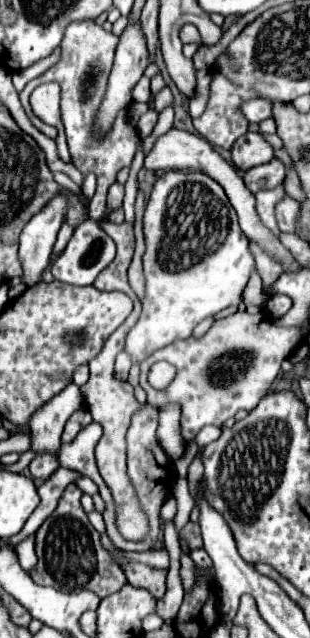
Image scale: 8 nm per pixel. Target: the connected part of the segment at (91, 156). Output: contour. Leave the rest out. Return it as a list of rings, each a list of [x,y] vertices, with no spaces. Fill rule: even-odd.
[[[82,20],[82,22],[72,22],[66,28],[64,40],[60,44],[62,48],[62,58],[56,66],[52,66],[50,70],[46,70],[40,78],[32,80],[26,84],[26,88],[20,92],[20,102],[30,118],[30,122],[48,138],[54,138],[54,130],[50,126],[46,126],[44,122],[40,122],[34,112],[30,110],[28,104],[28,96],[30,92],[44,84],[44,82],[52,82],[56,80],[61,90],[60,113],[61,120],[64,124],[66,140],[71,154],[71,163],[83,174],[92,172],[98,178],[98,188],[94,194],[94,198],[90,200],[90,218],[92,220],[104,220],[106,218],[106,194],[108,188],[116,182],[116,174],[124,168],[130,166],[134,154],[136,154],[136,144],[138,144],[138,136],[136,132],[128,126],[128,116],[120,114],[118,122],[114,122],[114,130],[104,136],[101,140],[94,138],[94,110],[98,110],[98,102],[102,100],[102,94],[106,90],[106,78],[110,74],[110,66],[114,60],[114,48],[118,44],[118,36],[114,36],[112,32],[106,32],[102,26],[94,24],[94,20]]]

